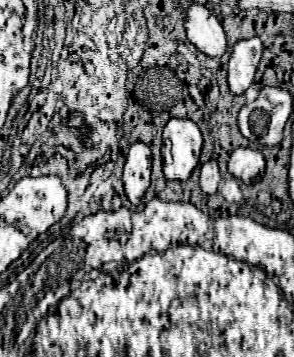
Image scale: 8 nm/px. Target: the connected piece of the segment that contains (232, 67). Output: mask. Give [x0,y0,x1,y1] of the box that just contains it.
[229,37,263,95]

